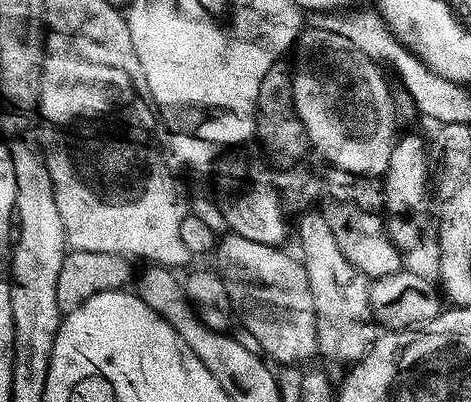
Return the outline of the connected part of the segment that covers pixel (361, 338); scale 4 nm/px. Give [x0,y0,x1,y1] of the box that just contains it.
[298,209,380,365]

